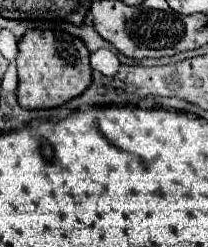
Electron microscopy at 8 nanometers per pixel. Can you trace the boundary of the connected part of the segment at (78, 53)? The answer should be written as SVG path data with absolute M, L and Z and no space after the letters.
M28 31L18 43L18 103L22 109L52 109L82 95L92 83L92 67L88 63L86 45L70 35L52 31Z

